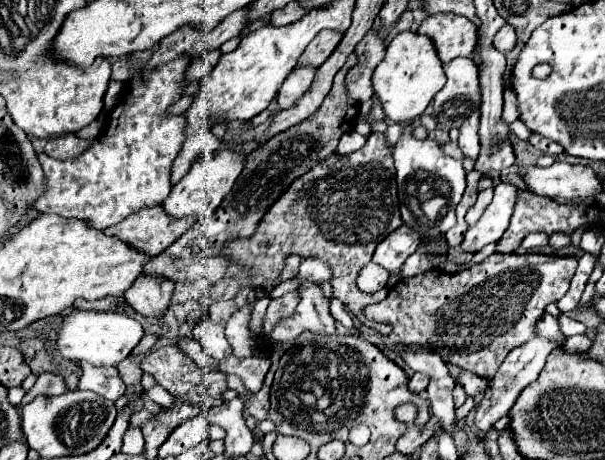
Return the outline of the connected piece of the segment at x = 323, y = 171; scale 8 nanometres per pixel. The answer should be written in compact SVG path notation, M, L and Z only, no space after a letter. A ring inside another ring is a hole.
M365 144L349 156L331 156L327 162L321 162L315 170L299 178L299 182L293 182L287 188L287 194L283 194L283 198L279 198L279 202L275 202L275 206L263 216L259 230L247 242L235 242L235 246L231 246L231 262L251 266L251 282L253 286L259 286L263 280L279 276L285 258L291 252L303 258L323 260L333 270L333 298L339 298L361 324L387 336L391 326L369 322L363 310L369 304L383 301L388 291L363 294L355 286L355 278L359 270L371 262L377 244L401 224L391 148L385 144Z

